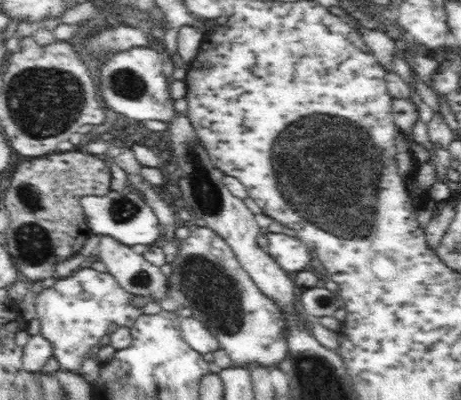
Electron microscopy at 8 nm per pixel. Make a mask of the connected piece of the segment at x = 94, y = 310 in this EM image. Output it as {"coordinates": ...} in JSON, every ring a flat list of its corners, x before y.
{"coordinates":[[87,264,71,276,59,278,53,287,43,288,39,293,39,333,51,342,59,370,81,376,81,366,88,359,90,349,101,341,110,325,129,329,145,314,145,307,136,307,132,303,137,295,124,291,118,284,111,274,101,274]]}

